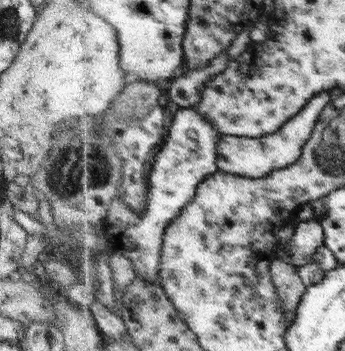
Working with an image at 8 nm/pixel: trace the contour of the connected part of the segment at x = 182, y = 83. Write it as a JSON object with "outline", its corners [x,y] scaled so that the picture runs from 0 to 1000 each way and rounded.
{"outline":[[[649,142],[638,160],[626,160],[609,188],[591,194],[551,194],[539,199],[539,211],[528,211],[510,231],[499,231],[484,242],[487,274],[519,305],[551,308],[562,296],[586,291],[588,265],[597,256],[603,228],[614,228],[620,217],[649,208],[667,185],[664,142]]]}

